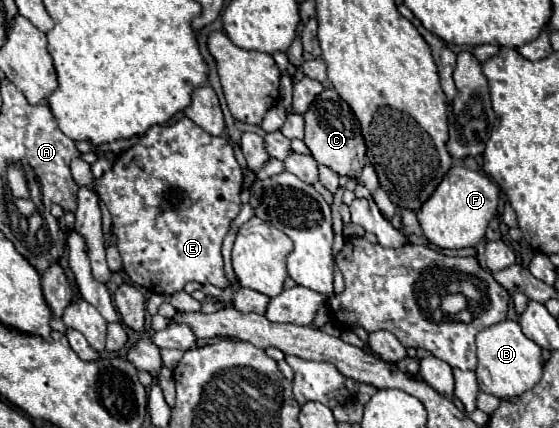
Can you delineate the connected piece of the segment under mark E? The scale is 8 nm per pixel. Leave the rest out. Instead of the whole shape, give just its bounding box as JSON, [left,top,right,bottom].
[95,118,241,296]

